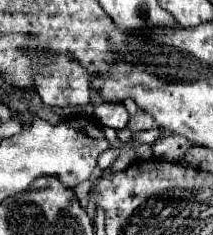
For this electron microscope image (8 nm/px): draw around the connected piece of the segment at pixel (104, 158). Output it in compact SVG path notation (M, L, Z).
M107 149L107 151L99 157L97 167L99 167L101 171L105 171L105 169L109 169L109 167L115 163L117 157L119 157L119 149Z

